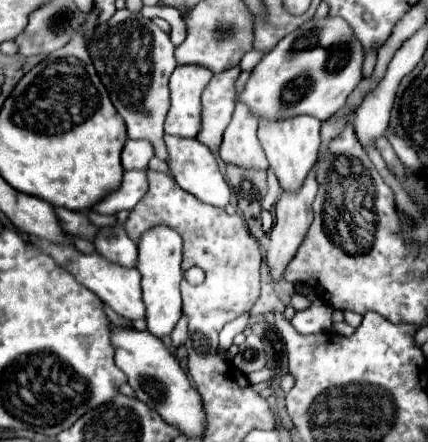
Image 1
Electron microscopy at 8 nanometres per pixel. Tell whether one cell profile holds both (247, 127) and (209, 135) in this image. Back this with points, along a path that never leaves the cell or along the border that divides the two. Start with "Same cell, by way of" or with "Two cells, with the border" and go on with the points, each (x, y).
Two cells, with the border (217, 154), (225, 128), (229, 125), (234, 112), (235, 82), (242, 71)

